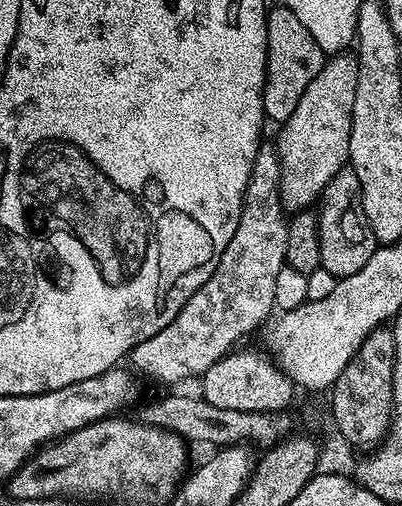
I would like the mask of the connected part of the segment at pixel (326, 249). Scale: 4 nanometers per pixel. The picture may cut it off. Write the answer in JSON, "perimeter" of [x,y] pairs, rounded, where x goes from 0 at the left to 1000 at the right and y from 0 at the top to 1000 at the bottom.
{"perimeter":[[[863,330],[826,346],[826,354],[801,379],[786,427],[799,530],[826,536],[826,543],[843,551],[886,543],[886,536],[896,536],[896,528],[905,528],[905,520],[925,512],[945,480],[930,470],[930,458],[915,441],[915,425],[905,425],[896,354],[886,354],[881,334]]]}

